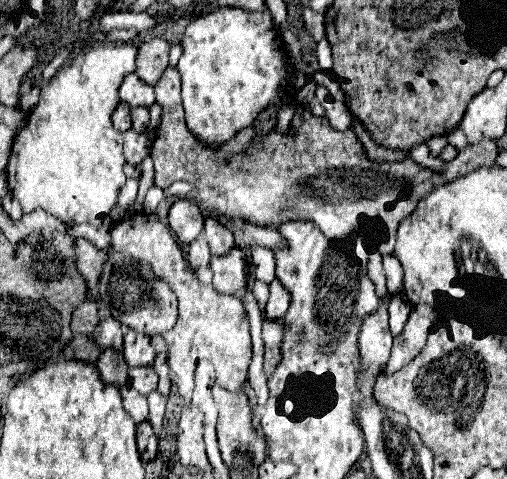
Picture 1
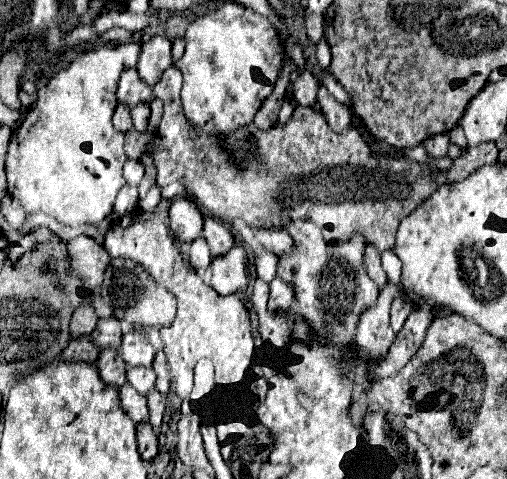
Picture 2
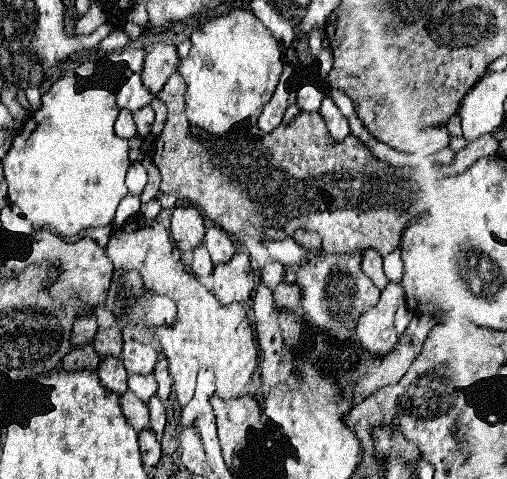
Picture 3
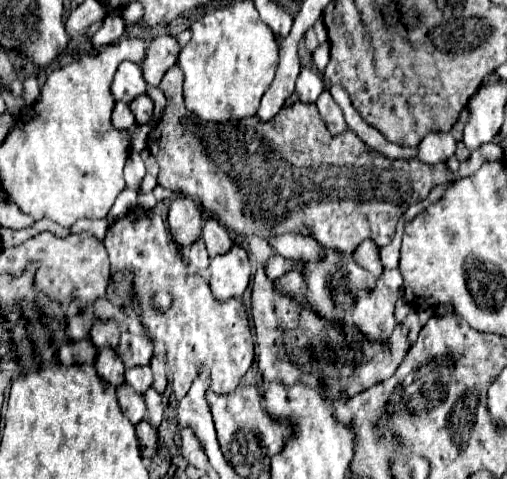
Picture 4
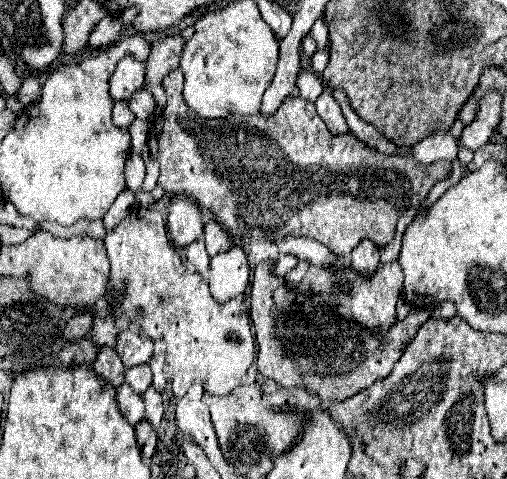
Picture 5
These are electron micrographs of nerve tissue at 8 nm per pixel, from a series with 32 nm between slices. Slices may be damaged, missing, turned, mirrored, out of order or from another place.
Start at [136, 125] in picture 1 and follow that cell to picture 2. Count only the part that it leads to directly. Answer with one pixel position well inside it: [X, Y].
[141, 114]

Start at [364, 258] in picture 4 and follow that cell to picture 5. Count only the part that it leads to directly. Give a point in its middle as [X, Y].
[365, 257]

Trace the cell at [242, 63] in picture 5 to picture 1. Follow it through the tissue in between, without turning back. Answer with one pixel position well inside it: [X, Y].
[233, 61]

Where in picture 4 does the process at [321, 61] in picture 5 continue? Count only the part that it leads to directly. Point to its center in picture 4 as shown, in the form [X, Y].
[321, 57]

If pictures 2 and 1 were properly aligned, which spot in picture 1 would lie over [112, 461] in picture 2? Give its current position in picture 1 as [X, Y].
[112, 461]

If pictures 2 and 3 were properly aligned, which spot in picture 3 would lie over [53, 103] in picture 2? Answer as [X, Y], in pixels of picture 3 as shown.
[55, 110]

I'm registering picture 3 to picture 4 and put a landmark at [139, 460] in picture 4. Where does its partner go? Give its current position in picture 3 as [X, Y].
[141, 467]

